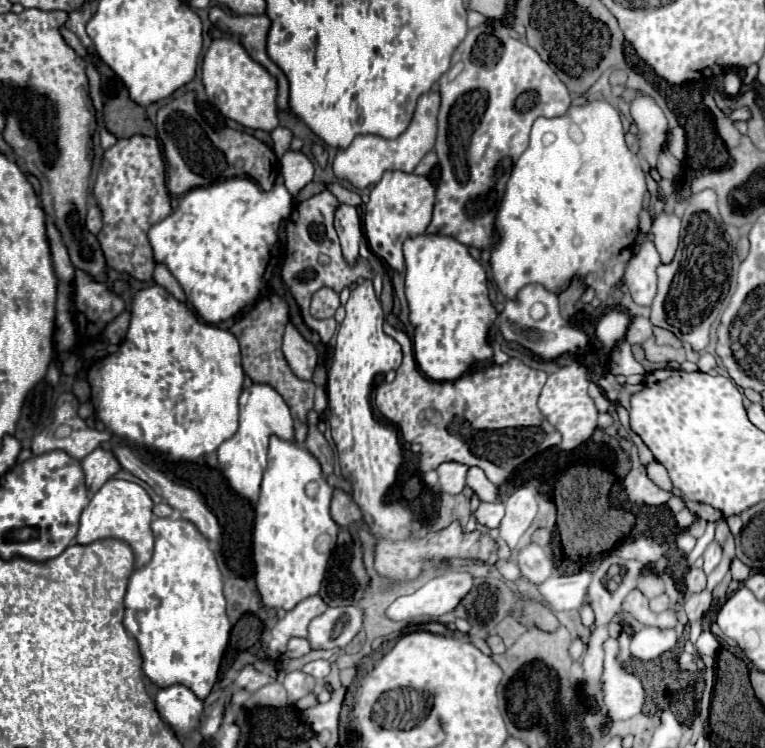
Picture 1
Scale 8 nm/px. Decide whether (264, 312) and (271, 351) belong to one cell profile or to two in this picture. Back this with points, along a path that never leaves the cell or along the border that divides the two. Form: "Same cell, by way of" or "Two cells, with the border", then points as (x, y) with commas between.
Same cell, by way of (260, 329)

